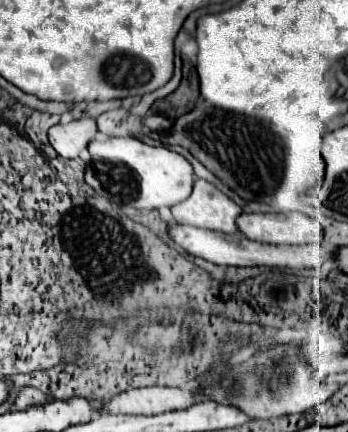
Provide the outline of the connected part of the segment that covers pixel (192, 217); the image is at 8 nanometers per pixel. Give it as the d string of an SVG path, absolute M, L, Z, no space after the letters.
M197 179L191 197L173 205L171 215L179 225L237 233L235 219L241 215L241 207L221 193L213 183Z

